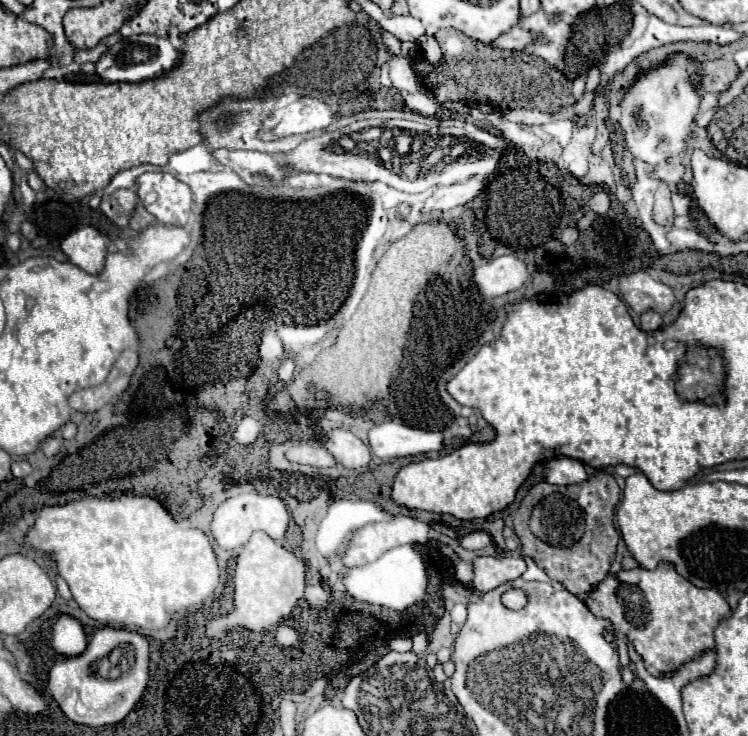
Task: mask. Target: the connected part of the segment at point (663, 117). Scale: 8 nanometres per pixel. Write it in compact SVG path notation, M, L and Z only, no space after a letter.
M674 54L664 66L640 74L638 80L628 88L622 100L622 116L618 124L626 134L628 148L634 158L646 164L662 164L668 158L680 154L684 140L692 136L692 122L698 112L700 92L692 80L688 68L696 68L686 54Z

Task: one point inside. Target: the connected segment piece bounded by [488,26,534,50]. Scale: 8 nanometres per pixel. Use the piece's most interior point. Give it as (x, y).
(515, 38)

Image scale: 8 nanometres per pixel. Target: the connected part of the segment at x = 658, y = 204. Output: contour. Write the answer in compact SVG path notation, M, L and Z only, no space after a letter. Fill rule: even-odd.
M660 182L656 190L656 200L654 200L654 220L658 224L672 224L674 212L672 212L672 202L670 202L670 188L666 182Z

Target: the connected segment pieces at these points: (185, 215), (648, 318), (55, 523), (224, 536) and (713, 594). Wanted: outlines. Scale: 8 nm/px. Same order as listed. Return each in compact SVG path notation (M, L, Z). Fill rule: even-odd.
M152 172L138 178L140 204L168 226L186 226L192 212L192 190L172 174Z
M654 310L642 314L642 324L640 324L640 328L642 328L644 332L654 332L654 330L658 330L660 326L662 326L662 316L660 316L660 314L656 314Z
M150 496L82 498L64 506L44 506L26 540L56 560L58 572L68 582L78 606L92 620L112 628L164 628L174 612L204 602L220 582L220 570L208 536L202 530L182 528Z
M246 492L246 494L230 496L224 504L218 506L212 520L212 536L222 550L234 550L244 546L250 540L250 536L258 530L266 532L272 540L282 540L288 528L288 522L290 522L290 514L286 510L286 504L280 498L262 496L258 492Z
M666 562L654 570L634 568L620 570L616 576L608 574L606 580L586 596L586 606L594 616L610 620L612 626L628 638L634 650L644 658L644 666L652 676L672 674L684 662L700 658L704 650L714 650L716 624L732 614L720 592L696 588Z

